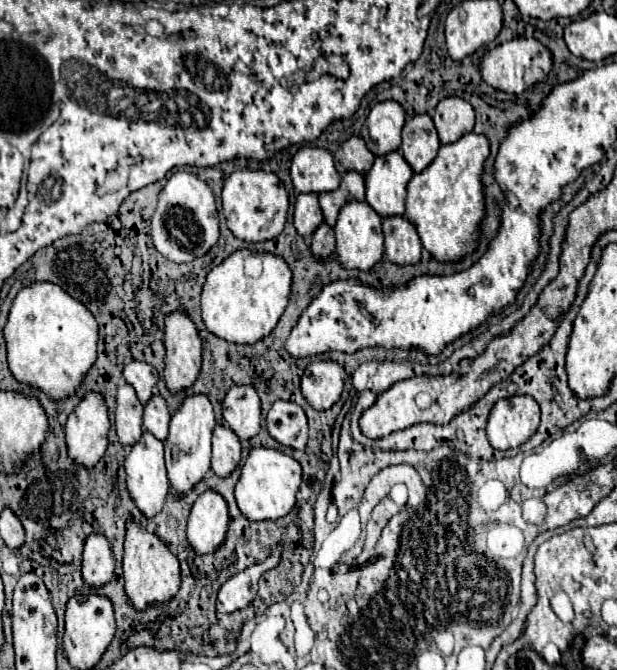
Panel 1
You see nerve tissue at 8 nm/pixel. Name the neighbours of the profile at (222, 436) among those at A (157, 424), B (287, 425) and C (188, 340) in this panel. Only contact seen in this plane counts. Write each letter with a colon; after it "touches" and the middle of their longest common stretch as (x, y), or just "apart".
A: apart
B: apart
C: apart

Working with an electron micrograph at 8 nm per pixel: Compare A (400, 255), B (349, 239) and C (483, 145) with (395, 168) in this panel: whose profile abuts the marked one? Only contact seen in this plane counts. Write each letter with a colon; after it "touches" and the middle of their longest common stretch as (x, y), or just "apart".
A: touches (392, 216)
B: touches (372, 209)
C: touches (406, 193)

